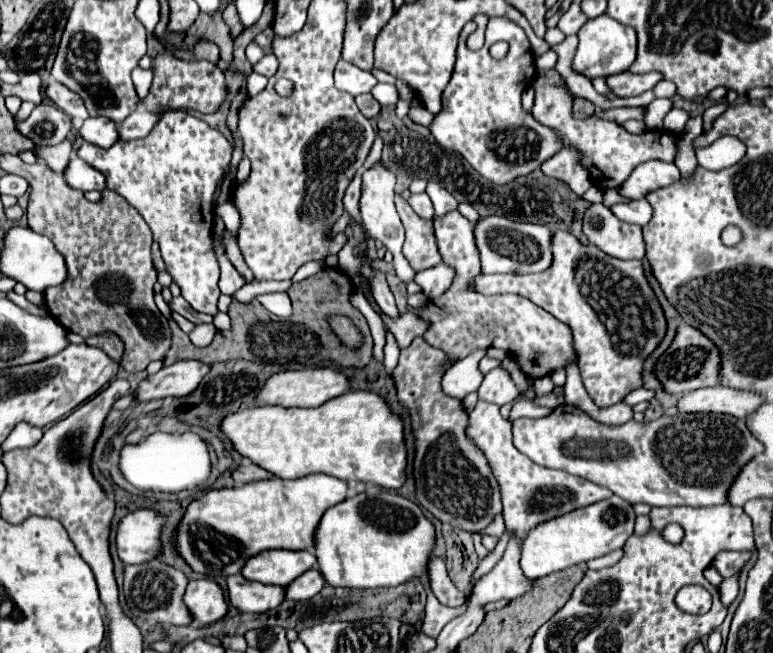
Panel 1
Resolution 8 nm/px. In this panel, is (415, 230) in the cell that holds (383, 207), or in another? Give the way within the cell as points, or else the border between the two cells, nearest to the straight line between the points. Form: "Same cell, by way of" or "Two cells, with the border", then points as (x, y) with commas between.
Two cells, with the border (395, 193), (395, 205), (405, 228), (402, 254), (404, 254), (408, 264), (417, 273)

